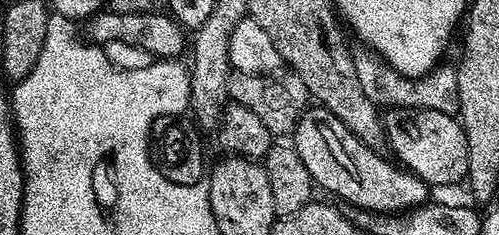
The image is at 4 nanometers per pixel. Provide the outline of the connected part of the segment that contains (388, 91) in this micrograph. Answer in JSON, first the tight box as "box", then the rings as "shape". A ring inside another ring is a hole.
{"box":[352,49,460,115],"shape":[[[367,49],[359,50],[352,51],[354,69],[358,73],[358,81],[362,81],[362,93],[366,93],[366,97],[370,97],[370,101],[376,104],[377,107],[381,109],[425,107],[447,115],[456,115],[459,112],[460,98],[458,97],[455,66],[437,66],[417,81],[398,74],[393,67],[389,67],[383,59],[377,57],[373,52]]]}

